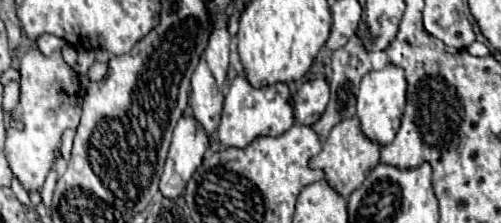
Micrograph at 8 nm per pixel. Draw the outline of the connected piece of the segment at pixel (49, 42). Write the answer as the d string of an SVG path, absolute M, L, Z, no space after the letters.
M46 33L46 35L40 35L40 37L36 39L36 45L38 45L38 49L40 49L42 53L52 53L52 51L56 51L56 49L62 49L62 47L66 45L66 41L64 41L62 37L56 37L56 35Z

